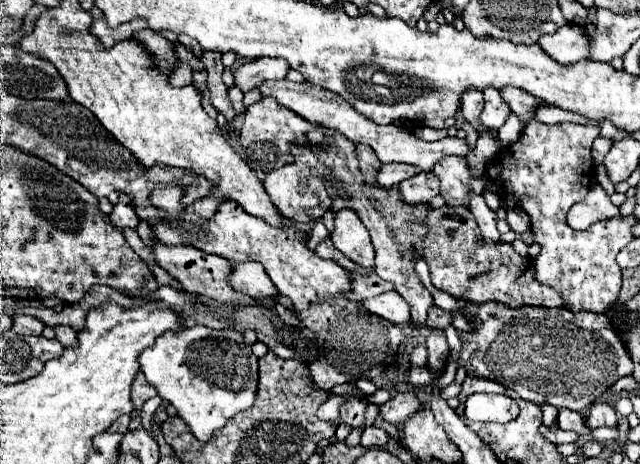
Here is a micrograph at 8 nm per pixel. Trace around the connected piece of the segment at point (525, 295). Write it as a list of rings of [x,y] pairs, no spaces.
[[[444,205],[428,215],[426,225],[430,227],[430,233],[424,239],[424,259],[430,267],[430,277],[436,289],[450,293],[462,303],[498,301],[508,307],[564,307],[564,297],[560,297],[558,291],[536,283],[536,277],[530,275],[532,259],[520,257],[508,243],[480,243],[482,233],[470,209]]]

